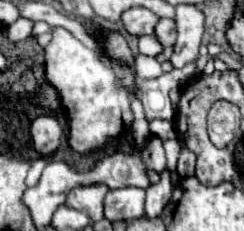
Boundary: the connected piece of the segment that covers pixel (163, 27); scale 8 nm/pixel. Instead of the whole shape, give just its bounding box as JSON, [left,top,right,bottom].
[156,18,176,46]

